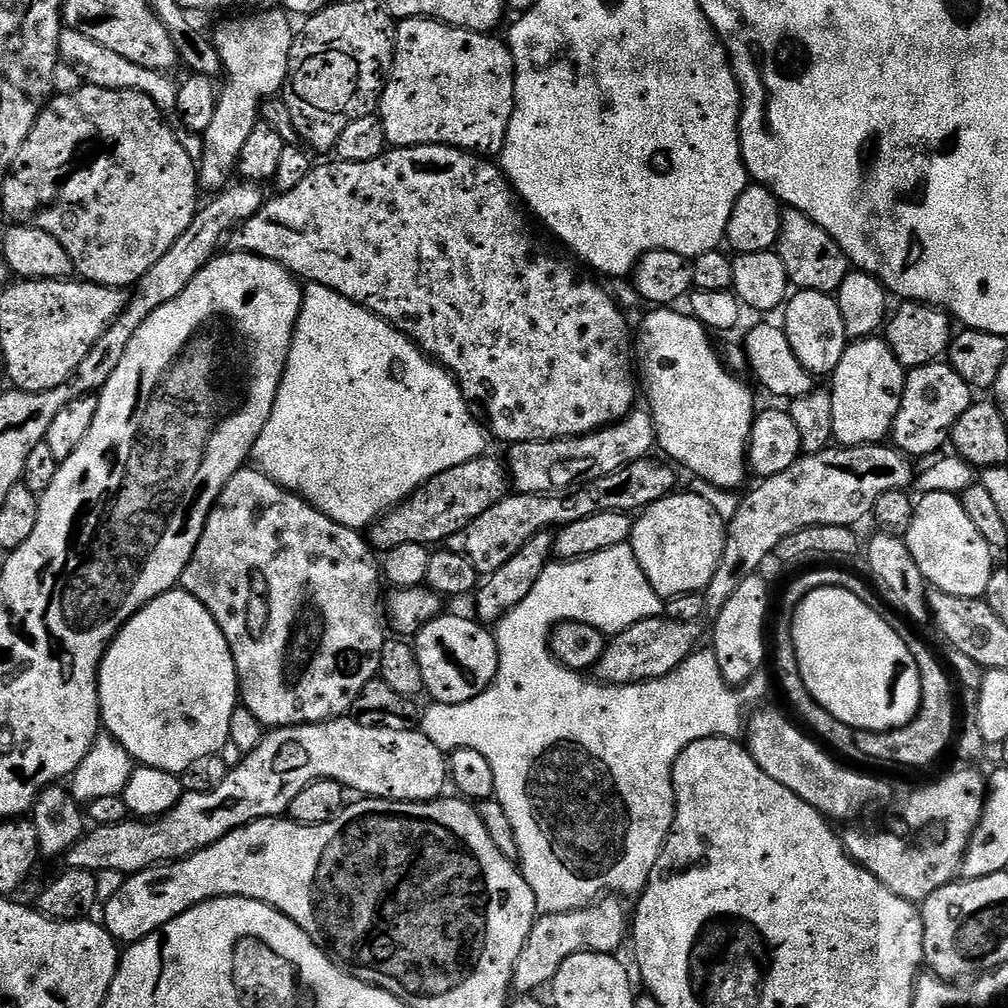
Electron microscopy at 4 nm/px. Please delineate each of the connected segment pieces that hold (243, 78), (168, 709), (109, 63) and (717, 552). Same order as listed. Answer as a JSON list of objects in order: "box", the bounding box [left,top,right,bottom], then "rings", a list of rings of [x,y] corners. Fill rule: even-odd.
[{"box":[198,11,294,185],"rings":[[[264,11],[229,19],[232,21],[222,25],[216,36],[214,35],[216,49],[224,63],[226,77],[228,76],[228,85],[219,93],[214,122],[210,122],[210,126],[202,134],[204,161],[201,159],[198,164],[198,179],[201,185],[227,185],[233,179],[232,172],[234,176],[240,162],[242,146],[246,146],[246,140],[256,129],[262,101],[275,97],[279,93],[276,91],[283,84],[285,87],[289,83],[294,43],[291,24],[293,21],[287,11]]]},{"box":[100,590,240,774],"rings":[[[173,590],[163,592],[158,598],[154,598],[142,611],[137,612],[127,624],[121,628],[115,640],[108,646],[108,651],[104,654],[104,660],[100,663],[100,713],[102,724],[109,732],[113,741],[119,742],[132,753],[135,763],[145,768],[157,768],[163,772],[175,772],[184,774],[187,768],[195,766],[199,760],[204,760],[207,756],[212,756],[215,752],[220,752],[230,744],[230,718],[234,718],[234,710],[238,707],[238,697],[240,695],[240,680],[236,677],[235,660],[232,657],[232,650],[218,622],[188,592],[183,590]]]},{"box":[60,31,178,110],"rings":[[[61,31],[60,58],[63,63],[70,64],[78,70],[81,81],[85,85],[119,92],[137,92],[150,97],[161,110],[175,109],[178,84],[177,81],[171,80],[173,78],[171,75],[138,66],[122,58],[122,54],[114,54],[114,50],[106,50],[106,46],[98,46],[98,42],[86,38],[80,32]]]},{"box":[630,491,726,597],"rings":[[[677,491],[671,496],[654,502],[635,517],[632,525],[630,543],[632,553],[657,597],[691,596],[700,594],[708,587],[720,565],[724,537],[726,535],[725,517],[720,517],[712,509],[712,504],[704,496],[695,496],[692,492]]]}]

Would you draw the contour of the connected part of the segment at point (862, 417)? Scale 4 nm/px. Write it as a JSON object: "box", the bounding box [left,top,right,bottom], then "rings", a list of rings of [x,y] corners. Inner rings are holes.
{"box":[830,335,906,448],"rings":[[[874,335],[865,340],[852,340],[830,377],[834,402],[833,441],[846,448],[887,441],[902,406],[905,379],[906,369],[894,358],[887,339]]]}

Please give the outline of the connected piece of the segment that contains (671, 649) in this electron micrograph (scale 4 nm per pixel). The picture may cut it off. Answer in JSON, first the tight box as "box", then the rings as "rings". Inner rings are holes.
{"box":[594,615,700,686],"rings":[[[663,615],[634,622],[634,626],[615,633],[605,643],[602,658],[594,669],[595,679],[602,684],[626,686],[645,684],[651,680],[662,680],[665,676],[671,676],[697,651],[695,648],[700,640],[700,627],[699,623],[683,624],[669,620]]]}

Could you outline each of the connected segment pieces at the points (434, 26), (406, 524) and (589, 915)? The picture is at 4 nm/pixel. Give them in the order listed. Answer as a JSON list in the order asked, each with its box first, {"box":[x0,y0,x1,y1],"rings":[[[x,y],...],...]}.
[{"box":[378,18,516,158],"rings":[[[413,18],[400,20],[396,25],[396,56],[392,60],[392,70],[388,83],[384,85],[384,94],[380,97],[378,122],[384,127],[384,133],[392,148],[413,148],[423,144],[445,144],[451,148],[460,148],[469,154],[481,158],[496,158],[504,150],[506,130],[510,126],[510,118],[514,114],[514,82],[516,81],[516,67],[511,50],[503,39],[495,40],[495,35],[486,32],[471,32],[465,28],[453,28],[450,24],[443,24],[441,20],[427,18]]]},{"box":[370,458,510,550],"rings":[[[481,458],[471,460],[462,466],[454,466],[426,482],[420,489],[396,505],[390,512],[384,513],[370,529],[370,540],[377,549],[387,550],[403,544],[423,544],[436,546],[439,540],[447,541],[464,531],[468,524],[478,518],[500,500],[503,500],[510,488],[503,463]]]},{"box":[512,898,630,994],"rings":[[[601,898],[586,908],[576,908],[572,912],[549,912],[541,915],[526,938],[526,946],[522,946],[522,954],[518,954],[518,962],[512,975],[512,992],[516,994],[532,994],[535,988],[547,989],[552,979],[558,974],[558,966],[579,952],[619,953],[619,948],[626,944],[630,936],[630,908],[620,898]]]}]

